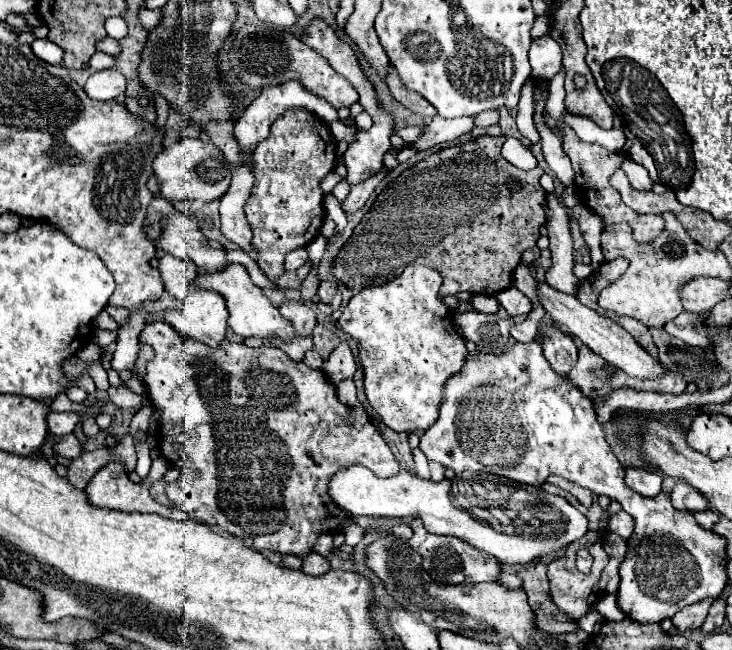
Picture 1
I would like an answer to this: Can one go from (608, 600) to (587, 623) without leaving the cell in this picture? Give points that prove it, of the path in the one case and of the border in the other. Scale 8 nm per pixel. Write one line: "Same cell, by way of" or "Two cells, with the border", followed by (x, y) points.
Two cells, with the border (594, 607), (598, 613), (602, 614), (602, 617), (605, 620)

